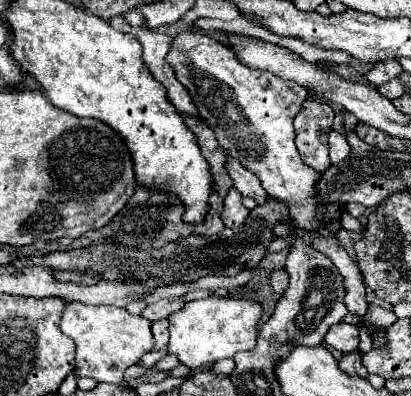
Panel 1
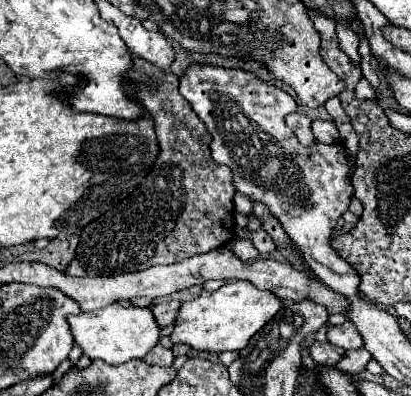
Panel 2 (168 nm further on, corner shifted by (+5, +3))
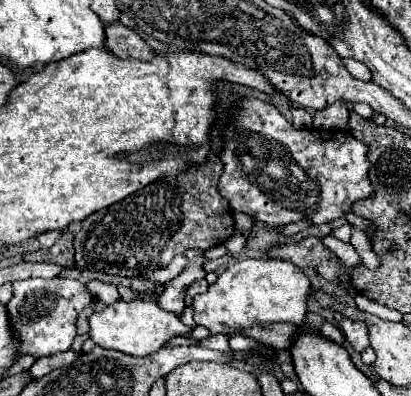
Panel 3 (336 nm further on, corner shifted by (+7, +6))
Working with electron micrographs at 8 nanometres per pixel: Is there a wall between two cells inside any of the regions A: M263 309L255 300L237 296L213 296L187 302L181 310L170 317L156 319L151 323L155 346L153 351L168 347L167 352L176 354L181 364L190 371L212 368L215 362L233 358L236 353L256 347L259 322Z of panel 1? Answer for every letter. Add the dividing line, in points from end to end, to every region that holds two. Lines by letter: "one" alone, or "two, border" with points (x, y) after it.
A: two, border (169, 317), (168, 331), (167, 345)

